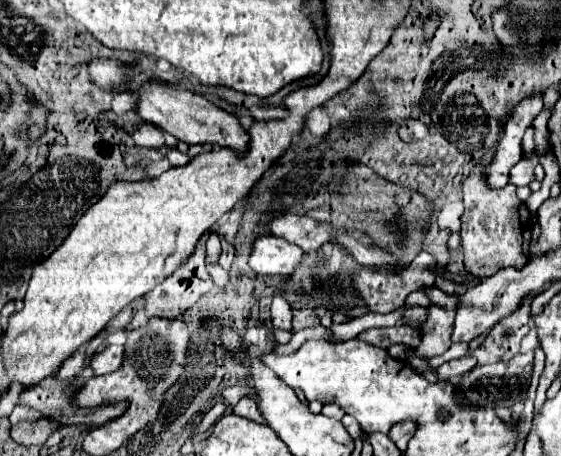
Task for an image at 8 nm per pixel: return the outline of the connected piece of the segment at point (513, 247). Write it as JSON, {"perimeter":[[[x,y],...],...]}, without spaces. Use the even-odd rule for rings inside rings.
{"perimeter":[[[493,150],[471,168],[469,178],[463,182],[463,204],[465,214],[461,216],[461,248],[463,248],[463,266],[475,276],[493,276],[497,270],[513,266],[523,268],[529,262],[531,246],[531,212],[517,198],[515,186],[509,184],[499,190],[491,190],[485,184],[483,170],[491,162]]]}

